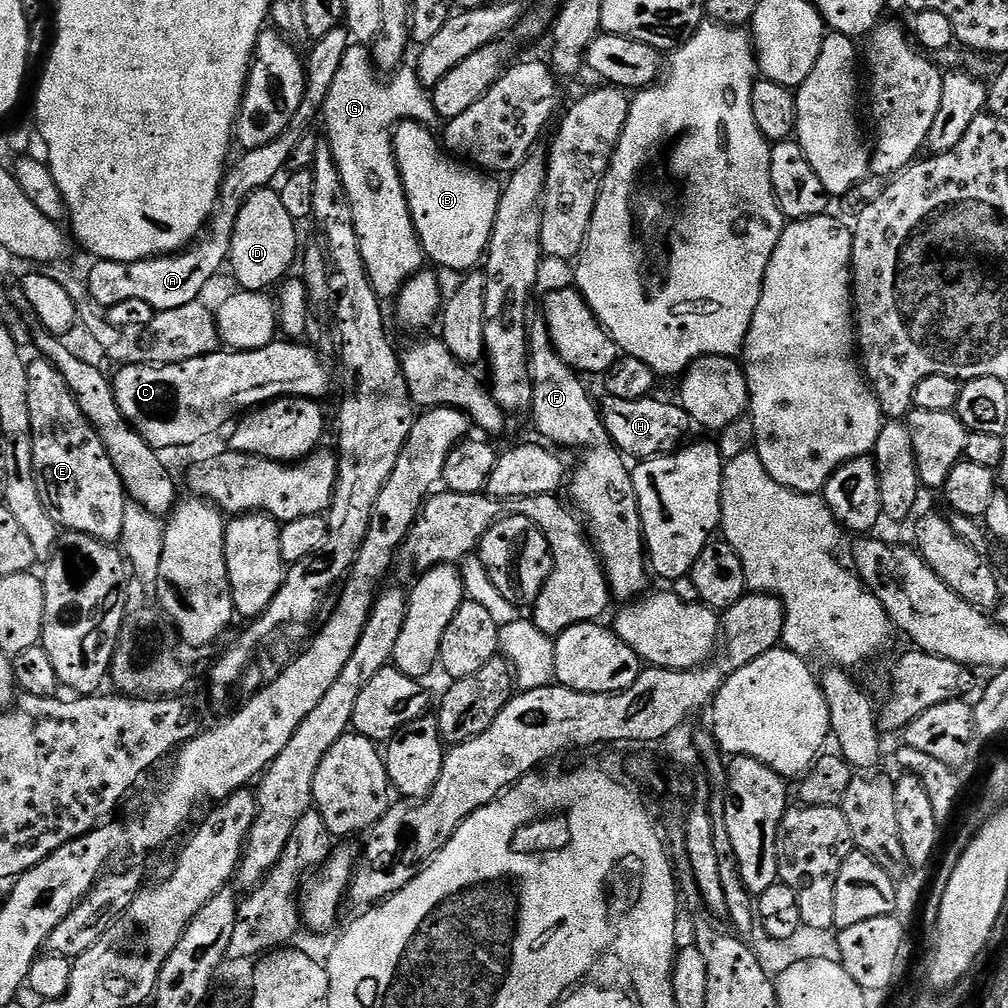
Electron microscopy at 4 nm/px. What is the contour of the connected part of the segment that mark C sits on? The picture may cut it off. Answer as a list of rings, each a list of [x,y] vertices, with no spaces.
[[[277,338],[258,350],[221,350],[202,358],[190,358],[190,362],[126,364],[115,371],[116,376],[114,372],[111,382],[118,410],[122,410],[124,417],[138,434],[142,434],[144,441],[157,450],[188,448],[214,435],[219,428],[227,429],[241,414],[271,404],[273,400],[299,398],[323,401],[323,396],[332,388],[332,372],[324,365],[323,358],[314,349],[307,348],[304,342],[293,342],[288,338]]]

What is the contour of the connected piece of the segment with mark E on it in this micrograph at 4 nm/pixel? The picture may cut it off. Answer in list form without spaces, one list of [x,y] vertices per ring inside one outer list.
[[[36,358],[28,364],[28,405],[30,406],[30,430],[34,446],[34,478],[38,482],[38,498],[46,506],[46,514],[54,518],[57,529],[81,532],[98,538],[103,544],[119,545],[122,538],[122,518],[126,514],[129,497],[124,491],[124,483],[102,446],[102,438],[90,426],[82,414],[66,378],[54,365],[43,358]]]

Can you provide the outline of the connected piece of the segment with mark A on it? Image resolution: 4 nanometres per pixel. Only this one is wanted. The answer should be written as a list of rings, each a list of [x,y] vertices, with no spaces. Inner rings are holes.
[[[341,26],[335,28],[325,38],[313,43],[313,50],[305,61],[305,83],[303,100],[284,131],[274,142],[266,146],[247,149],[237,161],[236,159],[225,171],[223,184],[220,187],[218,202],[215,203],[211,218],[202,235],[189,247],[178,253],[166,256],[155,256],[134,263],[118,263],[113,260],[99,260],[93,263],[86,283],[88,293],[97,305],[111,310],[126,301],[140,300],[152,307],[153,311],[165,312],[199,301],[199,296],[208,282],[229,261],[232,248],[233,230],[237,216],[241,212],[246,198],[259,189],[273,185],[278,174],[289,165],[291,155],[298,142],[311,133],[315,120],[321,117],[330,92],[331,83],[338,74],[339,63],[352,42],[348,29]]]

